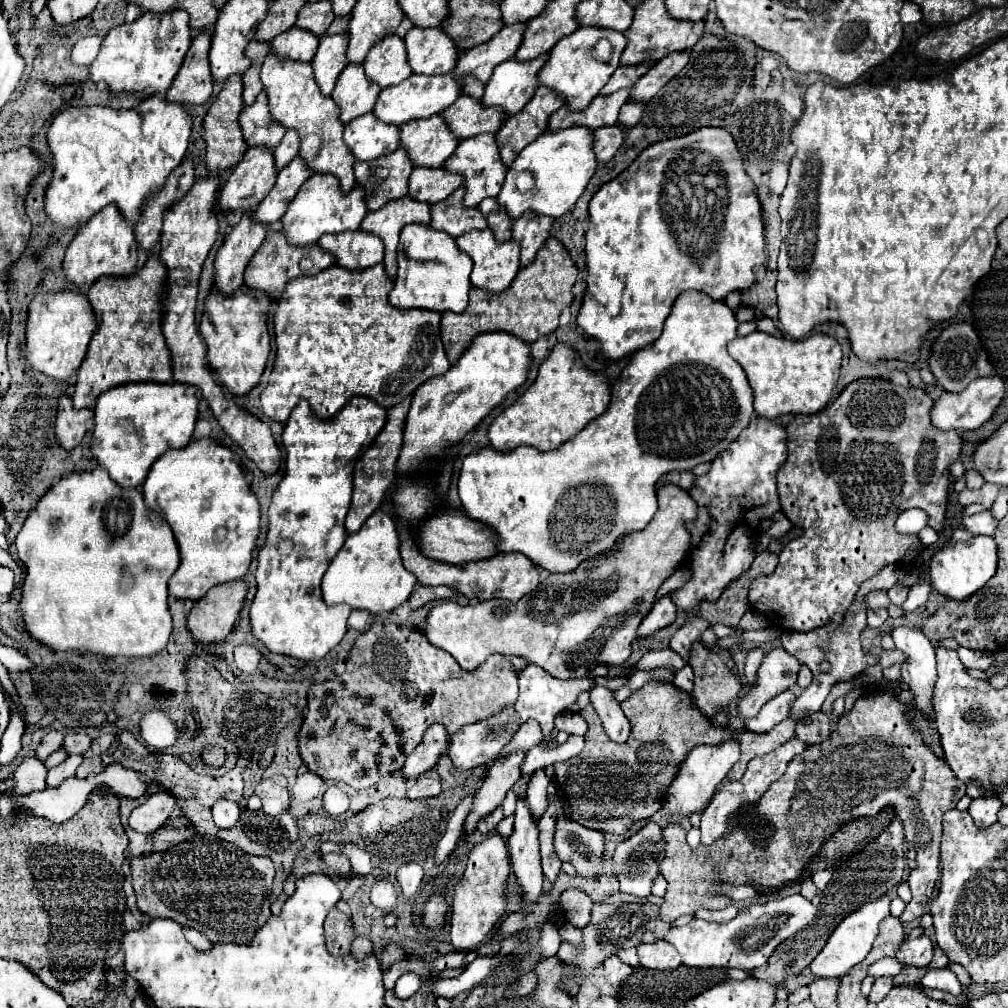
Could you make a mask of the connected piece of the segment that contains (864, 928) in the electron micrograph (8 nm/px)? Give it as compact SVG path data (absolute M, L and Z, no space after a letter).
M883 895L871 903L865 903L861 909L853 911L851 915L847 915L835 927L835 931L831 933L823 951L813 959L811 973L819 973L819 977L843 977L853 965L861 963L861 959L865 959L865 955L873 947L873 941L879 933L879 923L889 917L889 905L891 905L891 899Z

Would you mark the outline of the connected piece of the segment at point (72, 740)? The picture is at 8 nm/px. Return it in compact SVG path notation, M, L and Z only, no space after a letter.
M67 733L61 749L67 755L81 755L81 753L85 753L89 749L89 745L91 745L89 735L85 735L85 733Z

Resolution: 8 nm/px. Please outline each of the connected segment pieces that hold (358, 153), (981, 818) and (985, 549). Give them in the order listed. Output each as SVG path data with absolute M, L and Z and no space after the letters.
M373 113L345 125L343 141L357 161L373 161L397 149L397 127L381 123Z
M995 795L979 797L979 799L973 799L973 803L969 805L969 815L977 823L977 827L989 827L989 825L997 823L997 813L1001 807L1003 807L1003 803Z
M973 535L967 541L943 545L929 563L933 589L951 599L967 599L979 587L983 587L995 575L995 571L997 571L997 545L989 535Z

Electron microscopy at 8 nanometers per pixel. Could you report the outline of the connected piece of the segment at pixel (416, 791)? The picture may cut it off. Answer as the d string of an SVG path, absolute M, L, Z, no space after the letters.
M425 771L425 775L419 775L415 785L407 791L409 799L425 799L425 797L435 797L441 793L441 779L437 771Z

